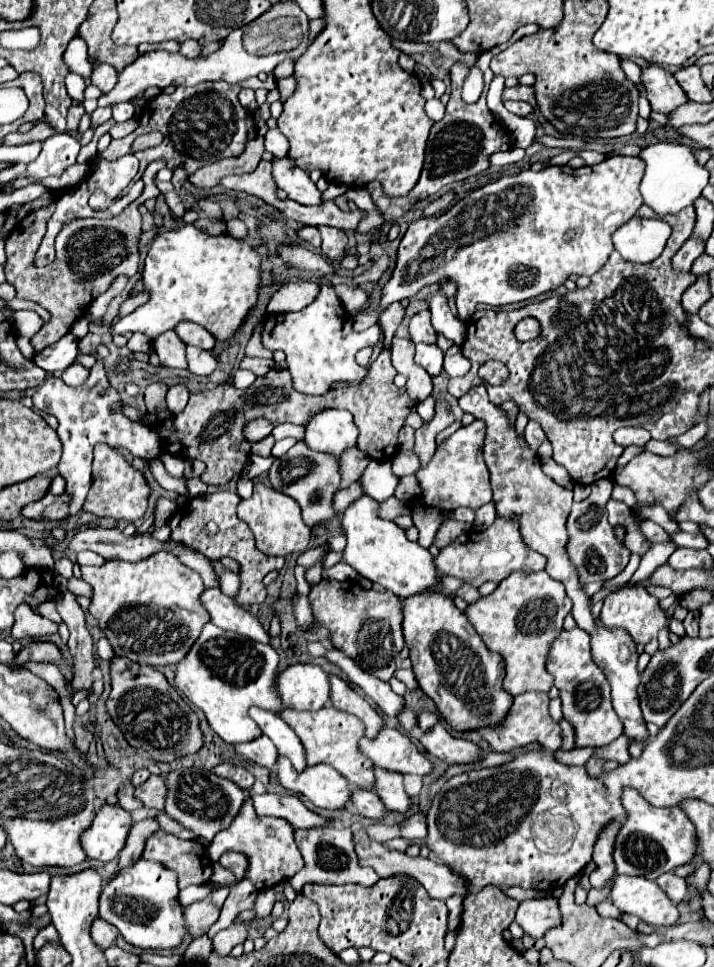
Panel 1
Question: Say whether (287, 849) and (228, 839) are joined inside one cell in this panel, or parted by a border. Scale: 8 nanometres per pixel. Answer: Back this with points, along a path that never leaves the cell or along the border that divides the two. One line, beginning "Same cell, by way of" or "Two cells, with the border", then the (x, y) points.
Same cell, by way of (258, 844)

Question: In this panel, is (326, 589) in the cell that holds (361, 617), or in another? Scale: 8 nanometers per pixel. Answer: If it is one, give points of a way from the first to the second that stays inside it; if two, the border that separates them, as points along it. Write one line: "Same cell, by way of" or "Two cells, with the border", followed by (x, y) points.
Same cell, by way of (340, 609)

